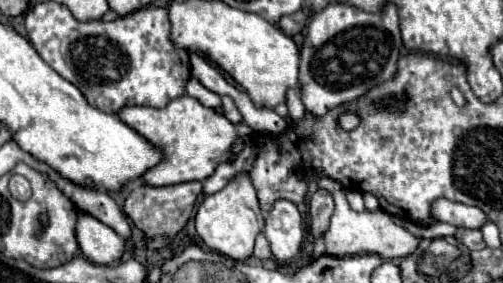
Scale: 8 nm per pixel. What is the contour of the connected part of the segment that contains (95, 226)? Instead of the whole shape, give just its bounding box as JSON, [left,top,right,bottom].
[77,212,125,264]

